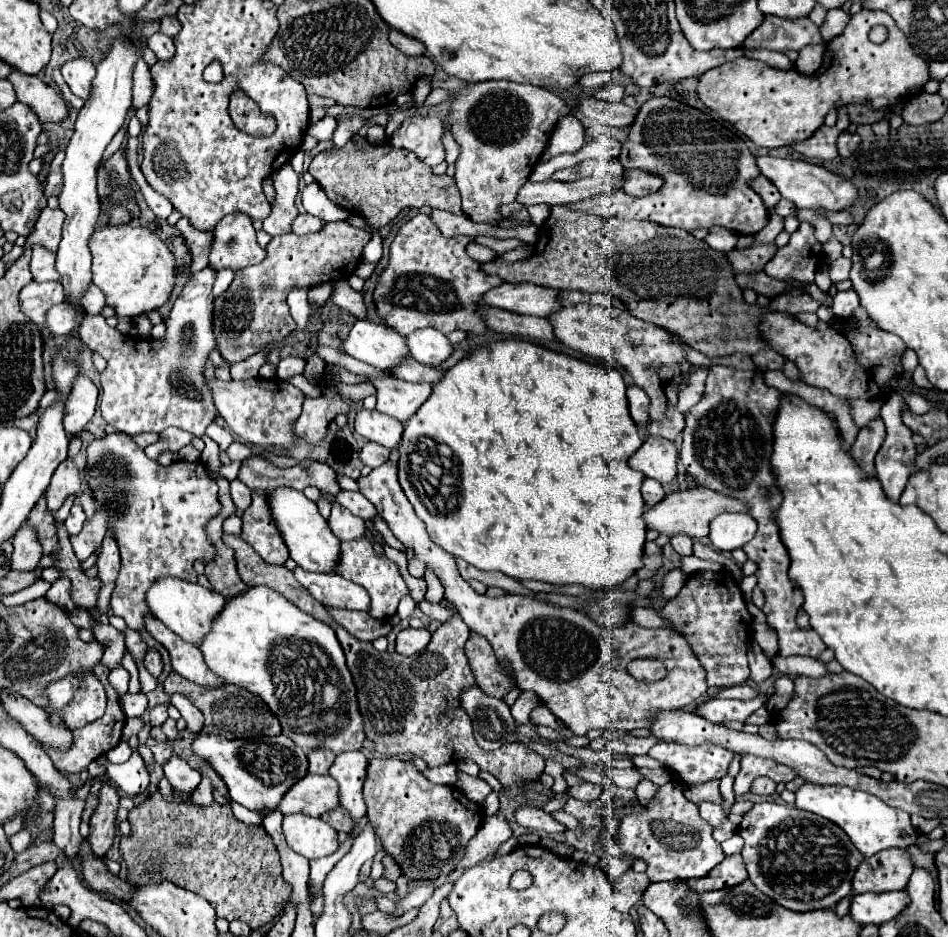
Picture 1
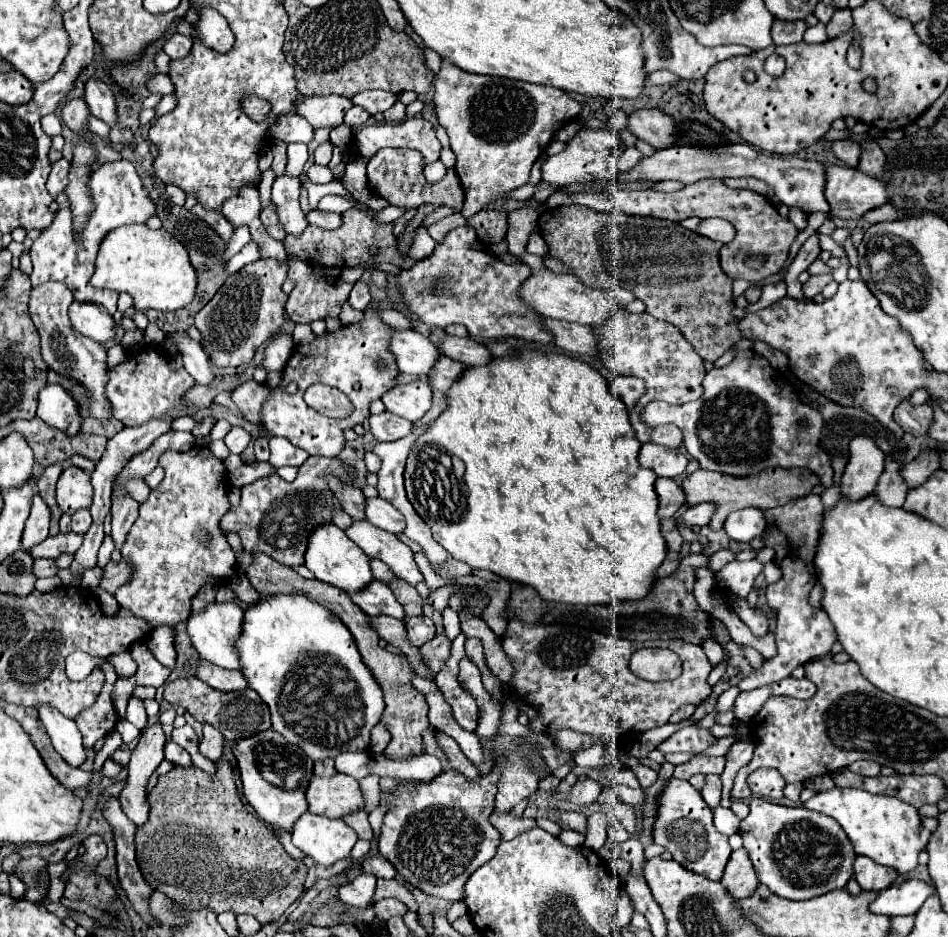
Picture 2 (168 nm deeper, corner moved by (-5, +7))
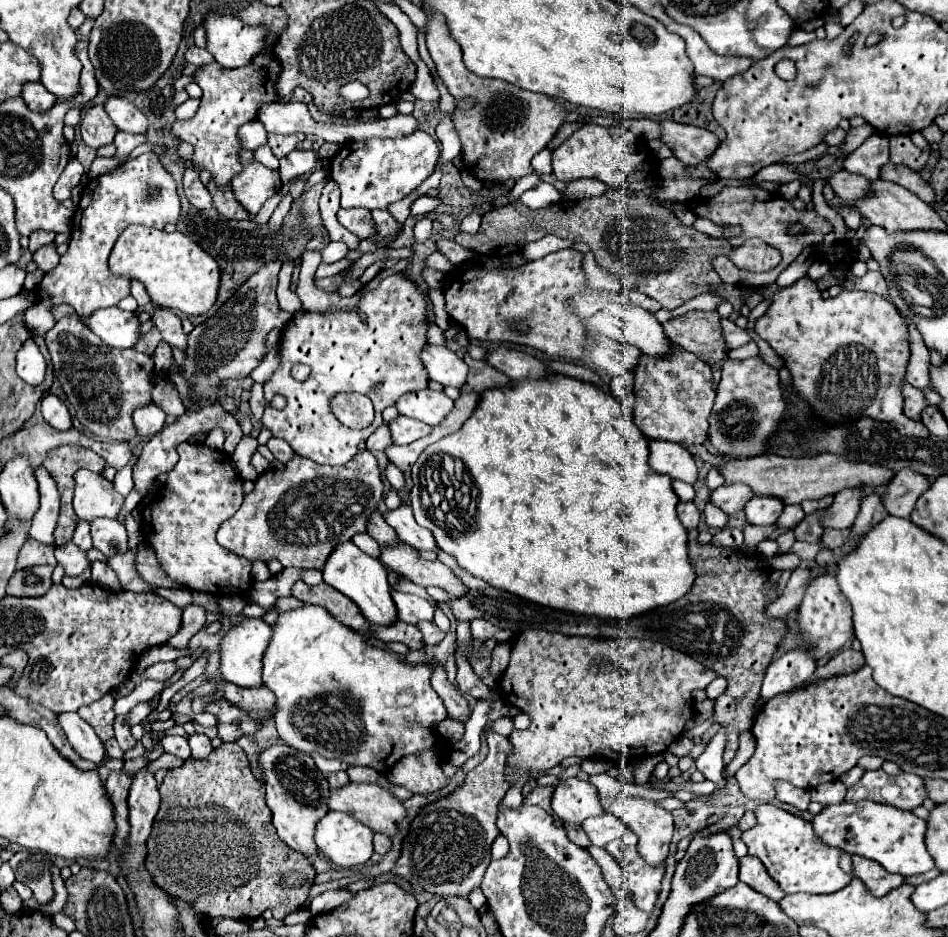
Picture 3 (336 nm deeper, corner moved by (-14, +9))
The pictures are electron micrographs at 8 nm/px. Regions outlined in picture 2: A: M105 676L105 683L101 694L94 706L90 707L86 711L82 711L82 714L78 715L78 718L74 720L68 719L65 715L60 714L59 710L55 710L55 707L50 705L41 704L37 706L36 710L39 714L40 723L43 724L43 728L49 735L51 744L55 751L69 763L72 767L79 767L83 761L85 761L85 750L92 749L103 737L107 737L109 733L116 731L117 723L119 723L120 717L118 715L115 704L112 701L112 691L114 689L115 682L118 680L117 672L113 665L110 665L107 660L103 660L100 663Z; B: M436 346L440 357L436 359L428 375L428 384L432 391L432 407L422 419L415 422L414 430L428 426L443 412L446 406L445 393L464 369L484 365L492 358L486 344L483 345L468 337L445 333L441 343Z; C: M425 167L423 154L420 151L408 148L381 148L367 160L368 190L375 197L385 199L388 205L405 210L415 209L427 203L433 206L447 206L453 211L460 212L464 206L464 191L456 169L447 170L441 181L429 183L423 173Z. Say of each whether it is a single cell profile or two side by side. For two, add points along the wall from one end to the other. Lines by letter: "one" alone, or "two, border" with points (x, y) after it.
A: two, border (74, 720), (80, 732), (84, 750)
B: two, border (440, 356), (443, 355), (458, 360), (466, 367)
C: one

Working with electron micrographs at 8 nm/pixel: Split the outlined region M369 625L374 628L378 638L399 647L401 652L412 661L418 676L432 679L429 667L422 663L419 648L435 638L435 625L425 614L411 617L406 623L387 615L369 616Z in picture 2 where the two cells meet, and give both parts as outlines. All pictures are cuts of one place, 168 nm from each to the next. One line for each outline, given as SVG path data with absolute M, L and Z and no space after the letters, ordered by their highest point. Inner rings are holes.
M425 614L411 617L406 622L407 636L414 647L421 648L422 645L435 638L436 627L432 619Z
M387 615L369 616L369 625L374 628L378 638L384 639L388 644L399 647L401 652L412 661L412 665L418 676L432 679L429 667L422 663L419 648L409 642L406 623L400 619L394 619Z

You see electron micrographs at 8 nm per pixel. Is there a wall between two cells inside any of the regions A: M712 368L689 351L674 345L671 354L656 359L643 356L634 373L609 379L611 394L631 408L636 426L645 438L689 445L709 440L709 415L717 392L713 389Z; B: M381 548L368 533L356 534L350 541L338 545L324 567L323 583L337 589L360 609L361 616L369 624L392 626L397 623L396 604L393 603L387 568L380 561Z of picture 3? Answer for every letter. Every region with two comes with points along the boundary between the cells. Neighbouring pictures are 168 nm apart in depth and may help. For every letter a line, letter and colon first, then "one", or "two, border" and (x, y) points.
A: two, border (633, 373), (634, 399), (632, 408)
B: two, border (351, 539), (362, 551), (378, 559)

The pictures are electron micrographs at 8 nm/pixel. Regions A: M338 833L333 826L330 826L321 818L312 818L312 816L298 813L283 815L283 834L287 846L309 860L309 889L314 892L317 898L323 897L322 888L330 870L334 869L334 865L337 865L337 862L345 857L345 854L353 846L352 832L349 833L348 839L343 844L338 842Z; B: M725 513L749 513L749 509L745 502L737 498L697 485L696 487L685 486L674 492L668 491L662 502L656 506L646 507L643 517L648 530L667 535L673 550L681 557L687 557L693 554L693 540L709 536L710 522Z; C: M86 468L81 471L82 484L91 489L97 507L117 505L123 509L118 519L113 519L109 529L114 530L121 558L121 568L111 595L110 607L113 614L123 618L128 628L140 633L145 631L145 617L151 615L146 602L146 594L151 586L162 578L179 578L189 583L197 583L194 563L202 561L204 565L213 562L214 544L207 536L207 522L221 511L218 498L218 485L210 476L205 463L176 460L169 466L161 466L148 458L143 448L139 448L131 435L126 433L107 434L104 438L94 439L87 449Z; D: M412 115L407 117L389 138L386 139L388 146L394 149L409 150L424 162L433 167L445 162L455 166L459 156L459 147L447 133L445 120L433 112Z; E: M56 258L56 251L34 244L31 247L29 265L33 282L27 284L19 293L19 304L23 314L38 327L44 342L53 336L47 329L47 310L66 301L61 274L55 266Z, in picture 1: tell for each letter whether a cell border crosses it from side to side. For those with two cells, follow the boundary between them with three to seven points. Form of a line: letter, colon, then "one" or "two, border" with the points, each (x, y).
A: two, border (340, 843), (331, 854), (309, 861)
B: two, border (670, 539), (675, 534), (681, 533), (685, 533), (693, 539)
C: one
D: two, border (446, 133), (444, 132), (440, 136), (445, 160)
E: two, border (33, 281), (52, 280), (60, 283)

